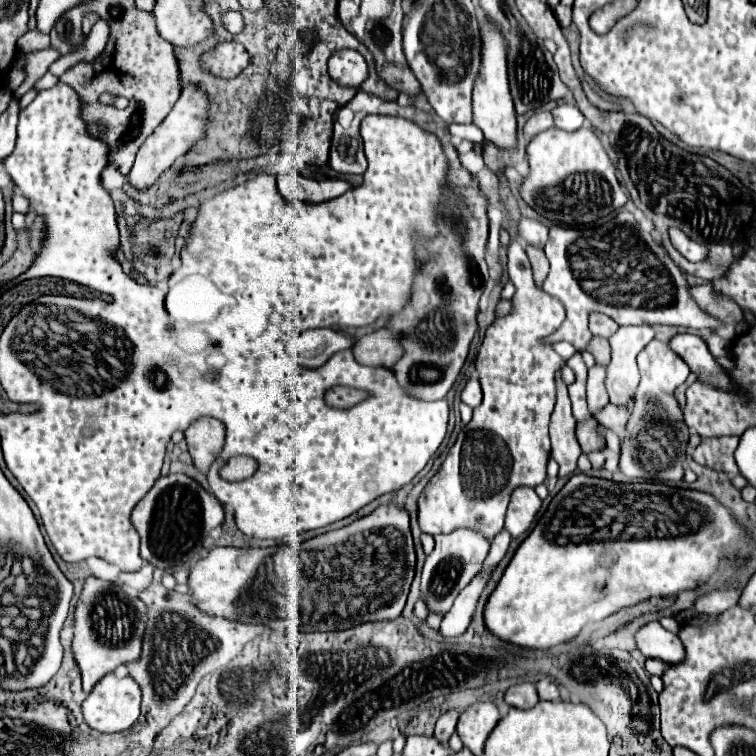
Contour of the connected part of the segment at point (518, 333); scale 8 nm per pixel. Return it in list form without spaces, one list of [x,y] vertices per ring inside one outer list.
[[[512,240],[508,246],[508,276],[516,286],[512,298],[512,312],[508,316],[496,318],[484,336],[484,342],[476,356],[476,372],[480,376],[484,400],[474,408],[472,420],[462,428],[454,446],[448,450],[446,460],[440,464],[438,472],[430,478],[426,488],[418,498],[418,526],[426,534],[450,532],[458,526],[468,526],[484,532],[492,540],[504,528],[504,516],[510,502],[512,490],[518,486],[536,488],[546,478],[546,462],[550,458],[550,436],[548,422],[552,408],[556,404],[556,372],[566,364],[550,344],[542,342],[544,336],[552,334],[564,322],[564,304],[550,296],[534,284],[532,270],[524,246],[520,240]]]

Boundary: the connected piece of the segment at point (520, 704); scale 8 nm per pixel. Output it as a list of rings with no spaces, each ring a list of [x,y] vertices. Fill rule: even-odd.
[[[522,682],[522,684],[514,684],[506,690],[504,694],[504,700],[508,706],[514,706],[514,708],[532,708],[538,704],[538,694],[536,694],[536,684],[534,682]]]

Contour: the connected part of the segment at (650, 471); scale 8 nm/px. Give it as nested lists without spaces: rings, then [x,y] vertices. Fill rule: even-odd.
[[[652,340],[638,356],[638,368],[640,368],[640,384],[636,390],[634,400],[638,402],[638,406],[634,406],[634,412],[630,414],[628,420],[628,428],[626,428],[626,436],[622,438],[622,450],[620,450],[620,472],[630,476],[632,480],[658,480],[658,482],[680,482],[684,478],[684,460],[686,460],[686,444],[690,438],[688,426],[684,424],[682,418],[682,410],[674,398],[674,390],[676,386],[680,386],[682,382],[686,382],[690,368],[688,364],[674,354],[666,342],[658,342]]]

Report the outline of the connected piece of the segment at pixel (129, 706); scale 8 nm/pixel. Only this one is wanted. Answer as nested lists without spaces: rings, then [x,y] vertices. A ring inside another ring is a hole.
[[[108,674],[94,686],[90,696],[84,700],[82,712],[86,724],[98,732],[112,734],[112,732],[128,730],[140,716],[140,688],[130,676],[118,678],[114,674]]]

